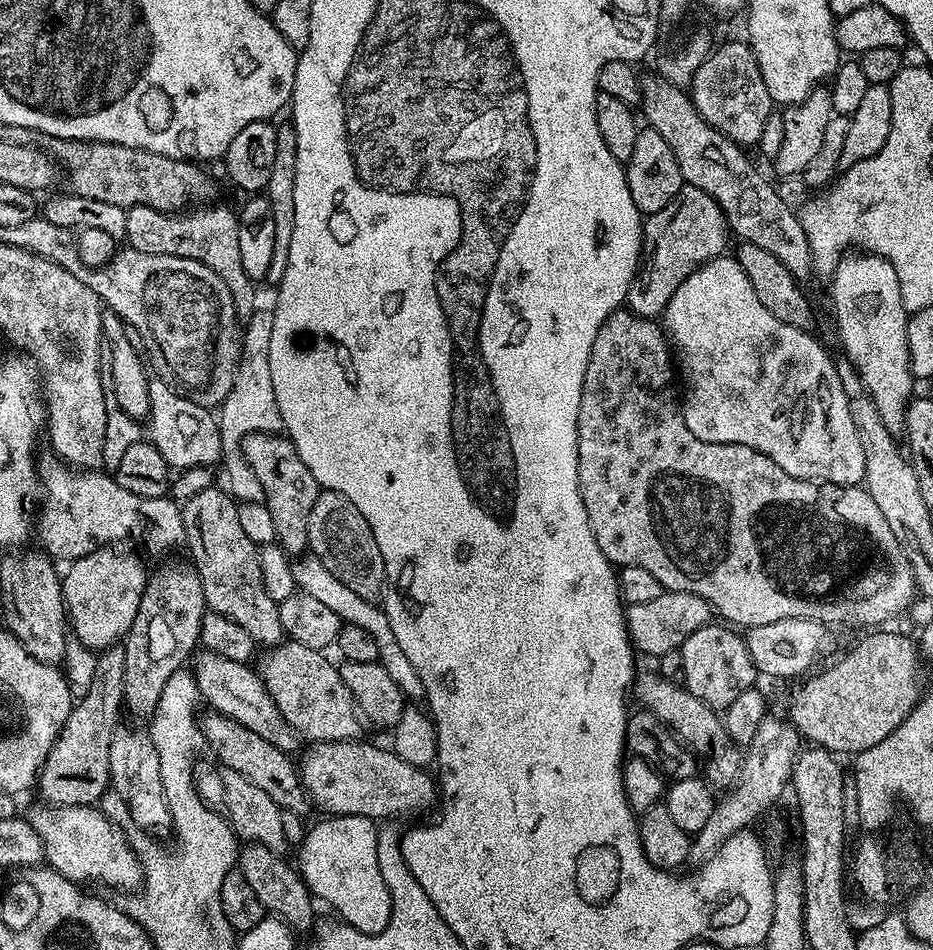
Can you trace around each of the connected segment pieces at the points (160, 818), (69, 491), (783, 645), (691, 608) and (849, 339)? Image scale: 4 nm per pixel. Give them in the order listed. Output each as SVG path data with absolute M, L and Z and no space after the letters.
M117 727L110 742L110 788L122 798L128 811L128 820L136 823L141 833L173 831L173 816L163 790L161 763L151 735L147 731Z
M41 455L36 462L39 487L45 488L44 505L40 508L40 520L38 516L38 536L40 532L40 540L44 543L43 551L53 561L77 560L86 554L98 551L99 548L119 545L119 540L126 539L128 535L140 536L145 550L152 556L160 556L163 552L170 551L176 543L184 540L182 508L177 501L168 496L144 500L138 494L130 494L130 490L122 490L122 486L118 486L116 479L103 471L77 470L68 467L59 456L47 455Z
M782 618L779 622L766 622L762 626L747 629L743 638L761 677L777 676L780 680L788 680L791 676L803 677L817 667L816 659L827 650L832 640L828 632L831 632L829 625L820 624L817 620Z
M666 590L650 602L627 605L626 615L628 617L628 636L632 639L633 648L636 649L637 653L644 655L645 652L648 656L659 658L667 652L677 651L680 644L686 642L686 638L690 638L690 634L694 634L694 630L702 630L702 626L713 623L714 609L710 602L706 602L706 598L698 598L698 594Z
M852 250L841 256L830 283L843 355L858 370L870 398L874 398L874 406L878 406L882 422L893 430L903 429L904 409L914 396L914 377L906 342L910 313L902 302L898 274L894 274L894 266L890 266L886 258L863 250Z

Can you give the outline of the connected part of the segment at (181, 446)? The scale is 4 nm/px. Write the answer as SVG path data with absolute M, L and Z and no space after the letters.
M149 375L148 381L150 382L150 406L152 407L150 413L150 421L152 420L150 443L159 450L162 458L166 458L169 469L183 470L185 468L207 468L219 465L221 463L221 448L217 417L209 409L179 396L173 388L166 386L166 382L162 382L159 376Z

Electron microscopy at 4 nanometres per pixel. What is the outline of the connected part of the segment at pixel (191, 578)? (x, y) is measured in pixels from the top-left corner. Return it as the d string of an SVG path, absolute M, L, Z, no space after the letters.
M191 563L164 564L153 576L151 573L145 579L142 602L138 602L138 614L134 614L134 622L122 641L126 654L123 707L127 715L129 712L144 721L151 718L170 674L185 667L197 651L201 620L205 611L202 582Z

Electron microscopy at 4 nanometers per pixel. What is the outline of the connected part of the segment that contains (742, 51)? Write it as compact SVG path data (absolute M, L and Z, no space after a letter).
M745 41L730 42L709 53L702 66L695 71L688 87L692 104L707 124L726 134L741 146L757 145L762 129L773 115L774 105L757 59Z

